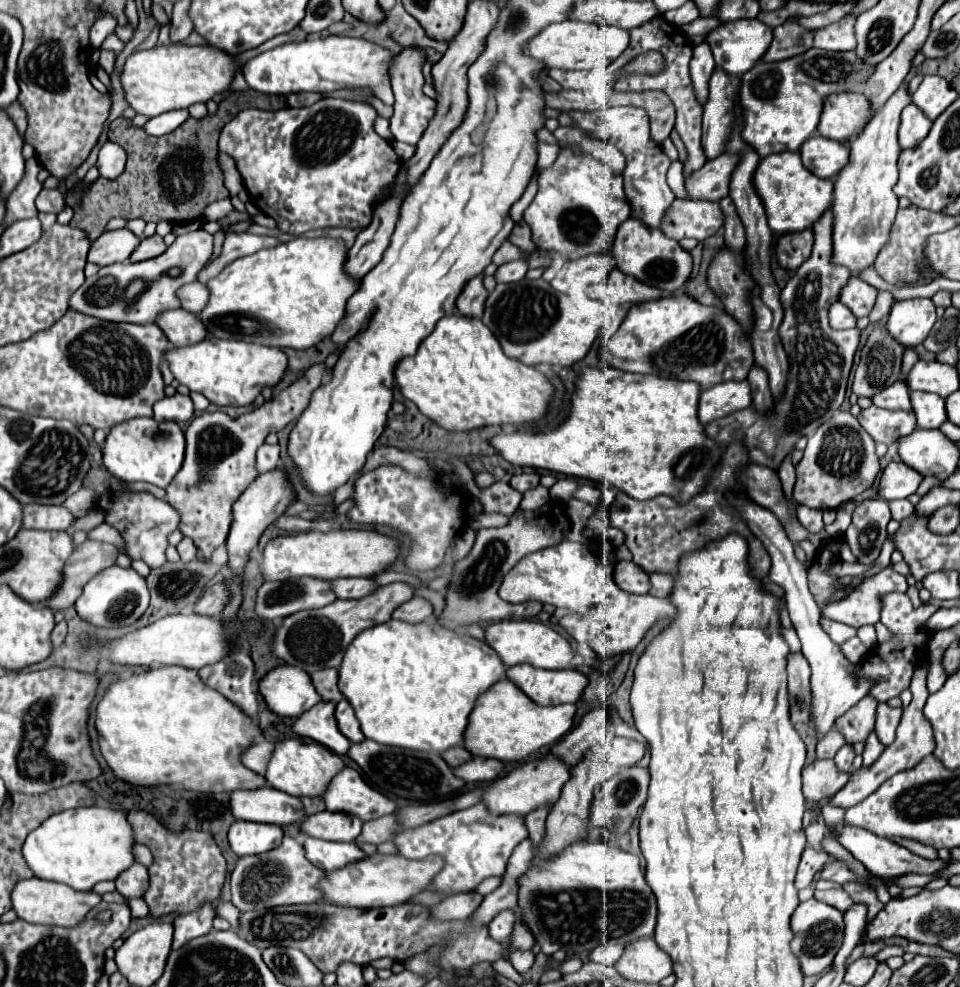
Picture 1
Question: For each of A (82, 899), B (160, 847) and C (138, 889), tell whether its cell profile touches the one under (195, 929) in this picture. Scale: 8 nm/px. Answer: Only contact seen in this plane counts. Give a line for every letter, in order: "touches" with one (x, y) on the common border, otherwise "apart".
A: apart
B: touches (197, 908)
C: apart

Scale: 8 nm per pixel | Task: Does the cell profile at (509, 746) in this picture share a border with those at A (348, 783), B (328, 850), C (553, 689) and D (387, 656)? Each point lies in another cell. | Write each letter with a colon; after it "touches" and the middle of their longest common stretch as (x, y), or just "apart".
A: apart
B: apart
C: touches (533, 700)
D: touches (474, 703)

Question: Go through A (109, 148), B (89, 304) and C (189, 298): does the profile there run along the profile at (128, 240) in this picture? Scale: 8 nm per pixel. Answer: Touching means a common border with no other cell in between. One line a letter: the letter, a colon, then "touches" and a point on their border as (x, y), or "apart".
A: apart
B: touches (114, 262)
C: apart

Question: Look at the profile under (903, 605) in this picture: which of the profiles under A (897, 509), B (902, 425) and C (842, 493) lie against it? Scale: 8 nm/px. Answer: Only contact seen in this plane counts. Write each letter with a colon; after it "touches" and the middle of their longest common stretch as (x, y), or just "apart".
A: apart
B: apart
C: apart

